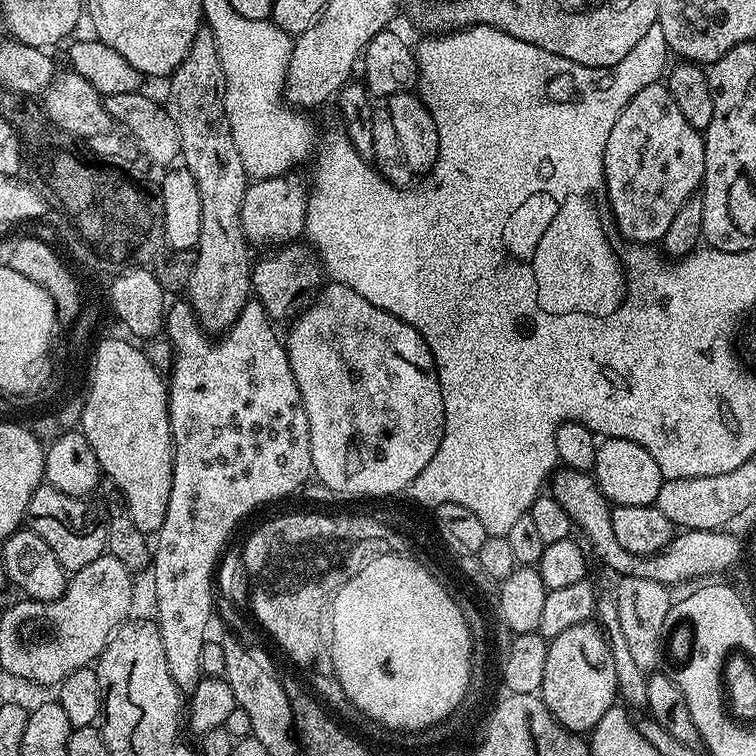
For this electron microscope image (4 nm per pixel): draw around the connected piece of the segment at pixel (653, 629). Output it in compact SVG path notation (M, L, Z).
M621 576L615 581L616 605L618 619L622 621L622 635L634 657L634 663L645 674L651 674L661 667L660 655L664 652L664 627L668 624L668 615L674 612L674 599L669 585L650 582L650 578L634 578Z

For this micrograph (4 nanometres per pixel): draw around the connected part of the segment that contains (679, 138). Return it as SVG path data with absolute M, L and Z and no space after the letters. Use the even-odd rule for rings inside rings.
M657 82L638 90L638 94L634 94L634 98L630 98L628 105L618 114L618 122L614 122L610 138L606 138L604 191L619 235L621 232L625 241L645 246L663 241L674 214L682 210L683 204L691 196L697 195L703 183L704 138L701 129L686 122L682 110L678 110L678 102L674 102L674 94L670 94L667 83Z

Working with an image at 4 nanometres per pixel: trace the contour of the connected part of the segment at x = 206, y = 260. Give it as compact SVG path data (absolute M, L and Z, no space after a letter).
M202 26L194 34L194 42L190 42L190 50L186 58L167 77L168 100L166 107L180 139L180 156L183 167L194 174L194 182L198 182L198 198L202 202L202 230L198 234L198 242L194 249L195 264L186 287L186 300L191 304L192 312L201 328L209 334L223 334L242 314L248 305L252 291L253 257L248 257L250 243L244 236L242 228L242 200L250 183L250 177L242 166L242 154L238 154L238 146L234 146L234 138L230 130L230 122L226 118L224 105L224 75L222 62L218 58L218 46L214 34Z

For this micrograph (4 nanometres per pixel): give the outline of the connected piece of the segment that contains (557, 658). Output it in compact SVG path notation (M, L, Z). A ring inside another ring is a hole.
M587 620L548 640L546 674L542 674L539 697L563 728L577 734L591 733L617 703L614 658L600 625Z

